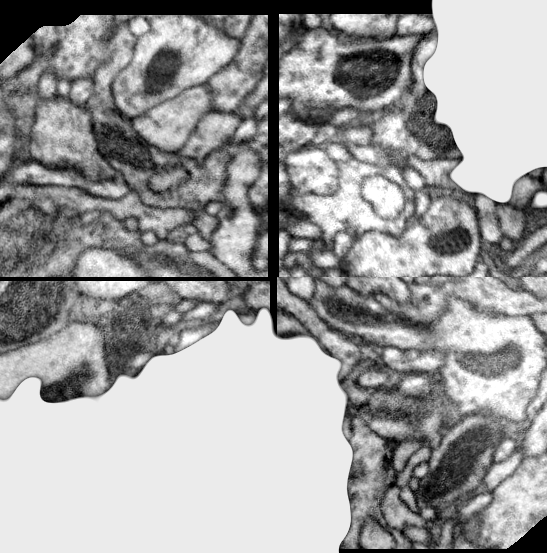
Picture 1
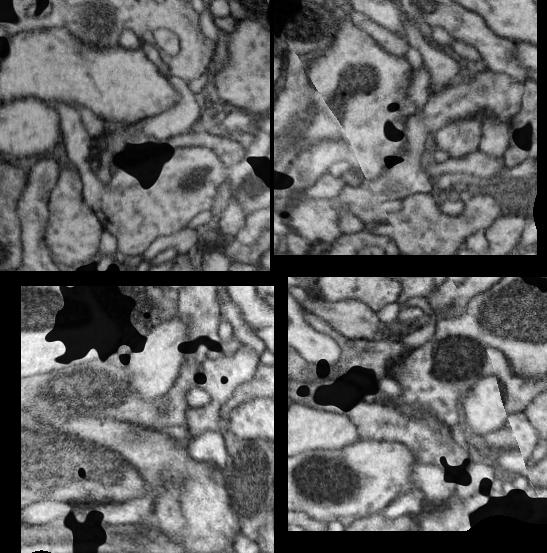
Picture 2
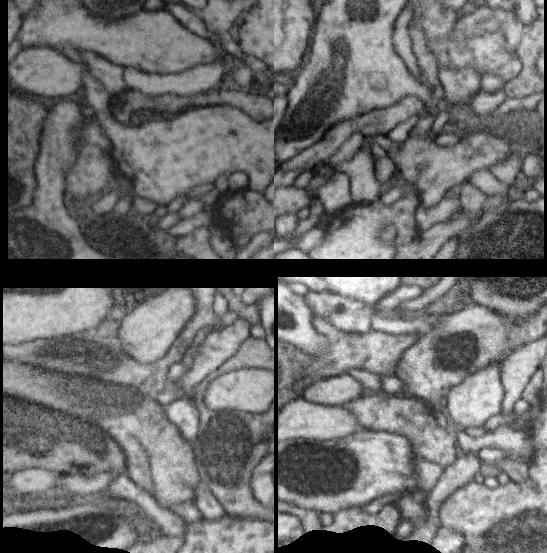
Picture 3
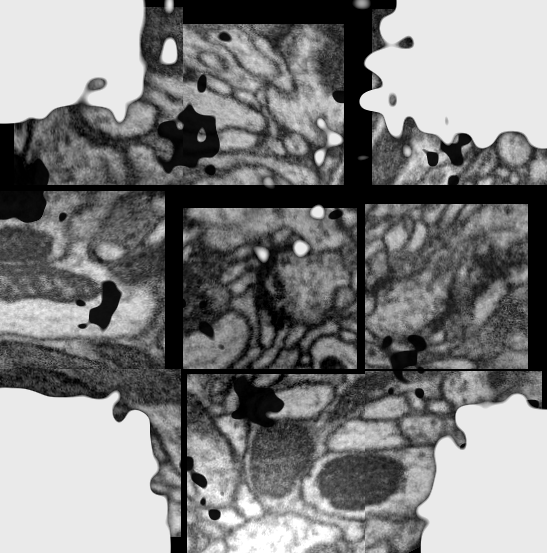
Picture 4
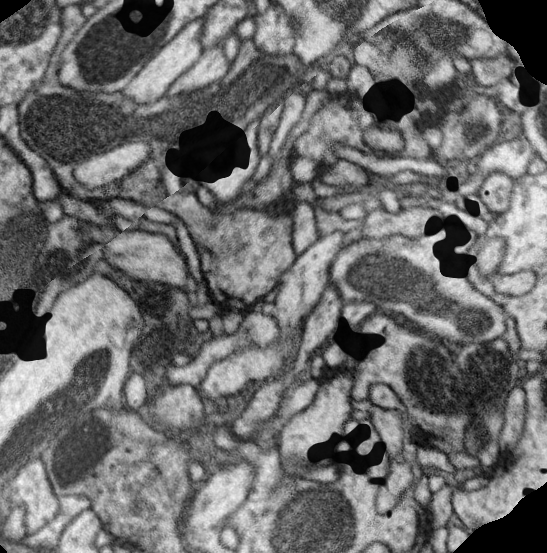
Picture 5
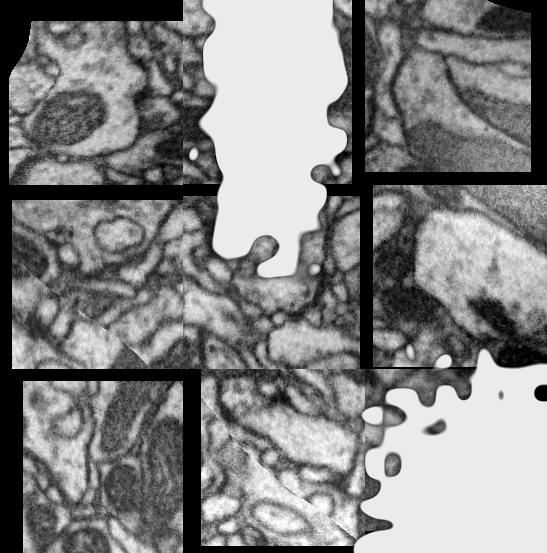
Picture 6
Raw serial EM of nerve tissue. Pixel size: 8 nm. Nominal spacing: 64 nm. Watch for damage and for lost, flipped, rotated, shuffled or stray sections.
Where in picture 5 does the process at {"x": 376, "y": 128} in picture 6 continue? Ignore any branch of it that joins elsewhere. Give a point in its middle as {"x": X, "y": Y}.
{"x": 53, "y": 212}

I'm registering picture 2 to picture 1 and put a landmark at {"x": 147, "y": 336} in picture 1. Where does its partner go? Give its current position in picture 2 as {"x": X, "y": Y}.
{"x": 134, "y": 290}

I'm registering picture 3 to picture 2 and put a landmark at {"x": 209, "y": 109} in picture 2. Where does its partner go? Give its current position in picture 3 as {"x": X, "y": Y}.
{"x": 237, "y": 64}

